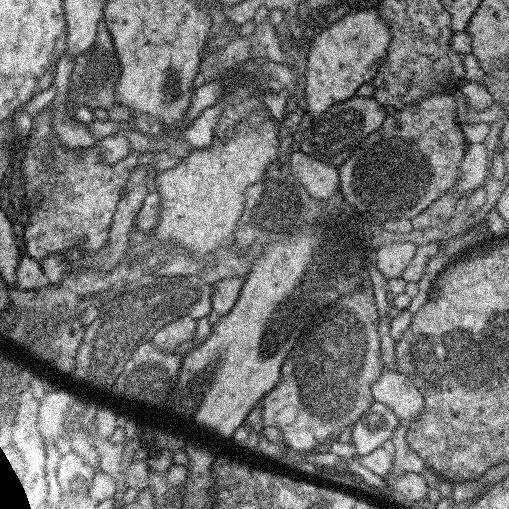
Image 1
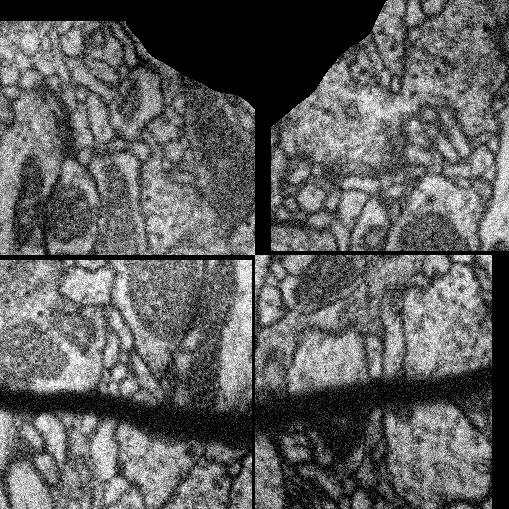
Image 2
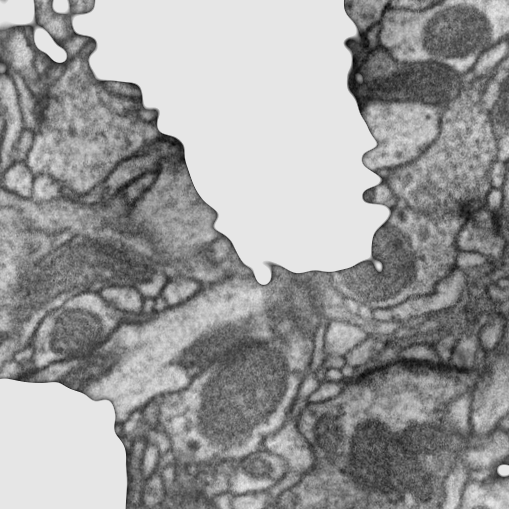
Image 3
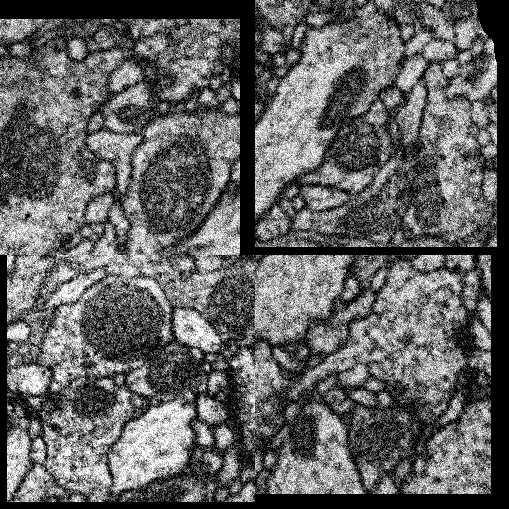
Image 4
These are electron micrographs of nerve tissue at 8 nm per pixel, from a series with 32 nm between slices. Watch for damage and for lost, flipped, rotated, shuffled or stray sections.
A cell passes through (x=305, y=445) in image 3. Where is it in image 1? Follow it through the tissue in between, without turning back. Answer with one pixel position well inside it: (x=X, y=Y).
(x=398, y=393)

